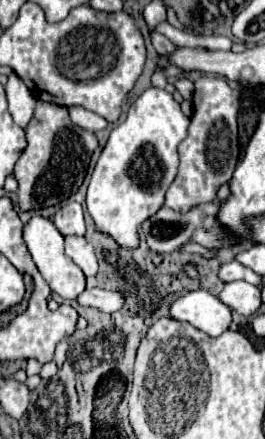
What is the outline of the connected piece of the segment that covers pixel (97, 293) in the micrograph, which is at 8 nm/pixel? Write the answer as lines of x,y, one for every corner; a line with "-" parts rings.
86,289
80,297
78,303
84,307
96,307
104,313
114,313
122,309
124,305
124,295
120,291
102,291
102,289

